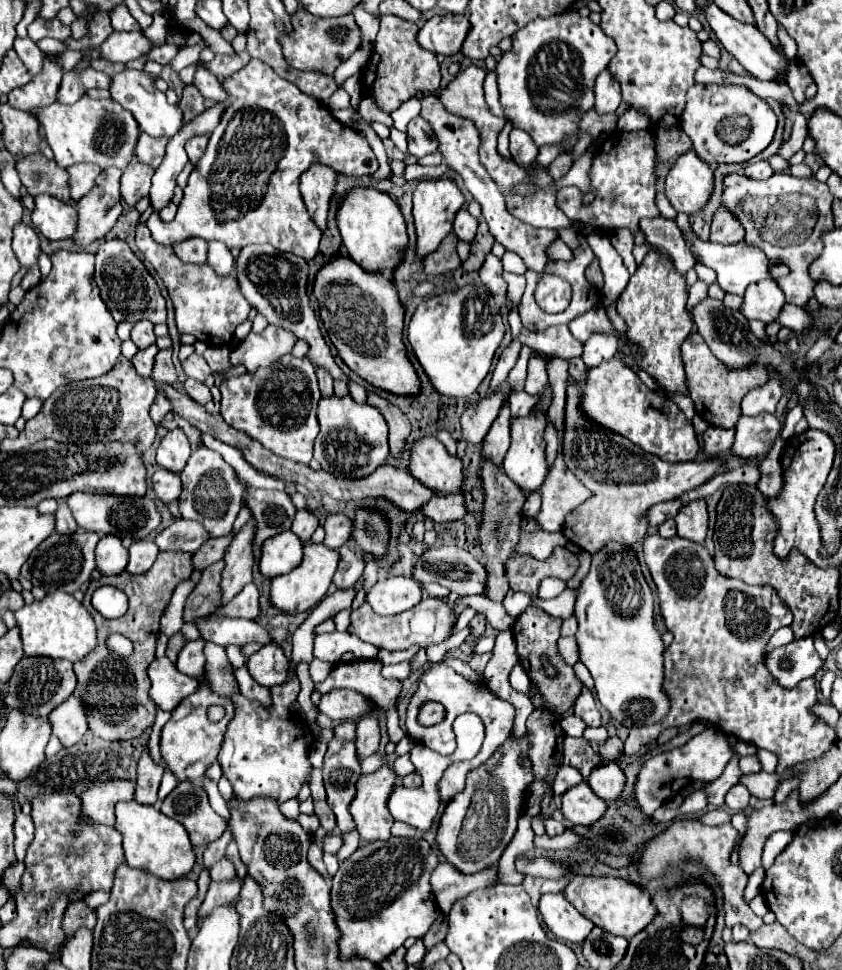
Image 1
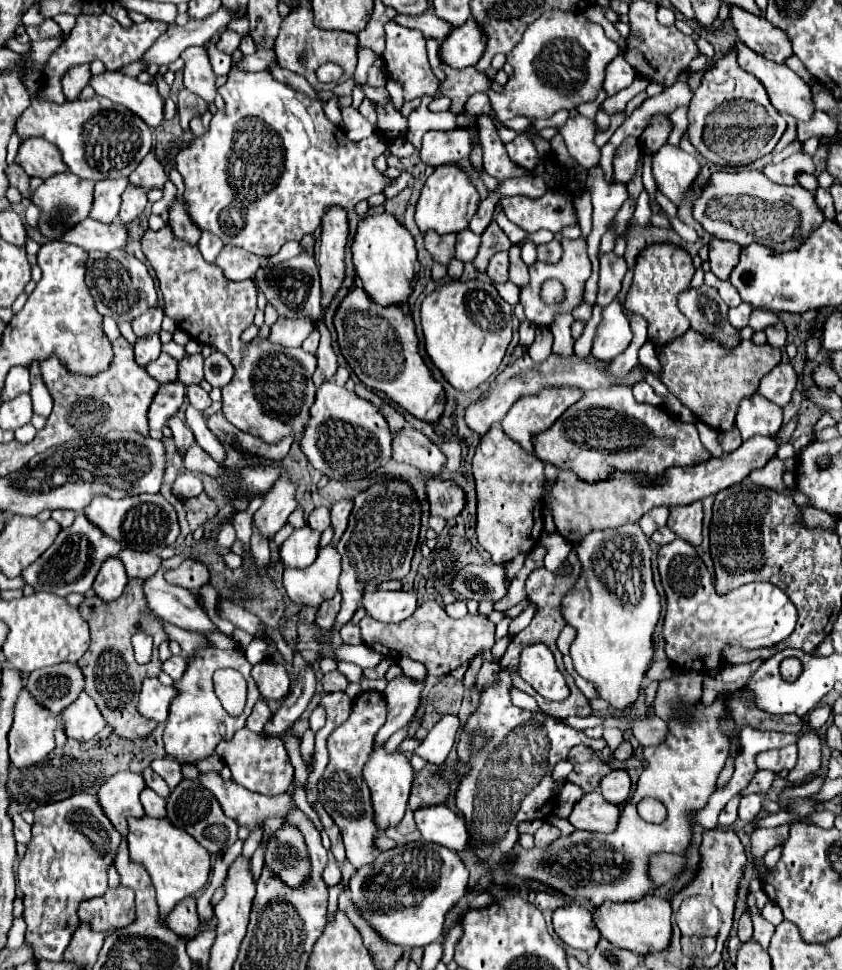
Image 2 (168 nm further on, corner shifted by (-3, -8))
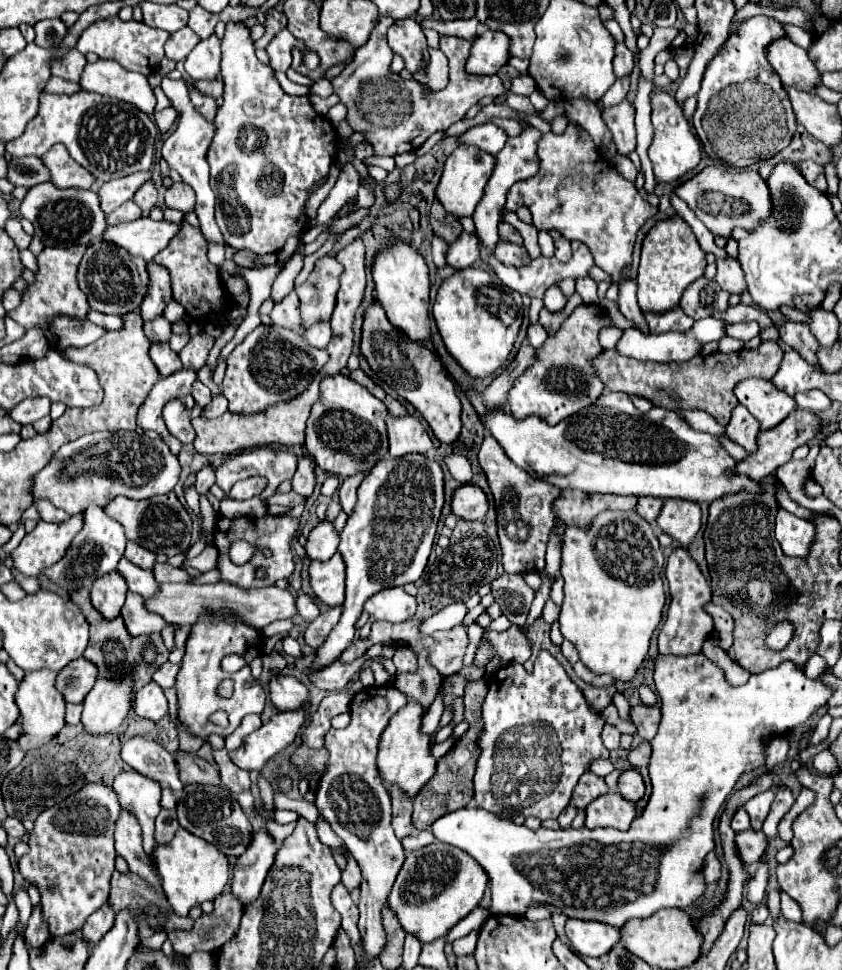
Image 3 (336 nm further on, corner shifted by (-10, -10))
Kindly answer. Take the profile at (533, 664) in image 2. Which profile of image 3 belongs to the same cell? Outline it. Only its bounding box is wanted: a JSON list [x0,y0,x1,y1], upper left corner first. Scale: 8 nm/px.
[474,652,610,820]

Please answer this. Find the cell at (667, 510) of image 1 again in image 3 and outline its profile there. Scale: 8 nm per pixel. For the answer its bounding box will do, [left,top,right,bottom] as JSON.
[636,496,664,524]

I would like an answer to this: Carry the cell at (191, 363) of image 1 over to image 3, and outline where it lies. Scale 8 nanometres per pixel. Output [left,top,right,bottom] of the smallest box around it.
[180,334,214,370]

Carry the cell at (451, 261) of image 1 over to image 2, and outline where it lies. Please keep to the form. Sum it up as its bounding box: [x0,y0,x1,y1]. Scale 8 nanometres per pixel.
[425,232,455,266]

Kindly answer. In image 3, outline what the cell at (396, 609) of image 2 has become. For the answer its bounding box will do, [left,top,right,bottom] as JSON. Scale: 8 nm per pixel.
[364,588,416,622]

